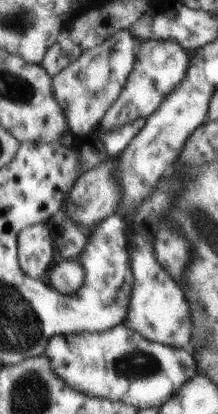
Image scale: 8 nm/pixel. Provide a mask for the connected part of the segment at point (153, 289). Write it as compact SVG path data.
M133 231L129 237L135 283L130 303L130 315L125 324L137 330L149 341L159 342L166 346L187 347L193 339L193 319L191 319L191 305L183 289L179 287L179 283L175 285L175 279L169 275L169 271L165 271L163 267L159 271L155 249L143 235L135 235Z

